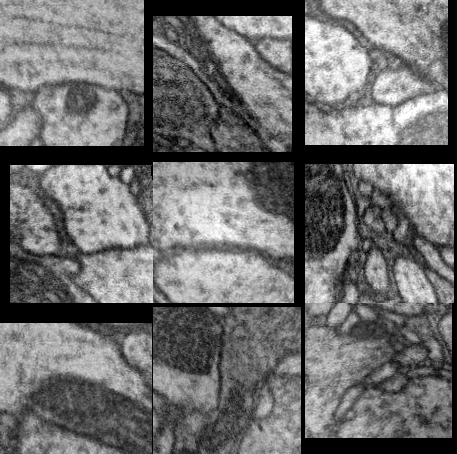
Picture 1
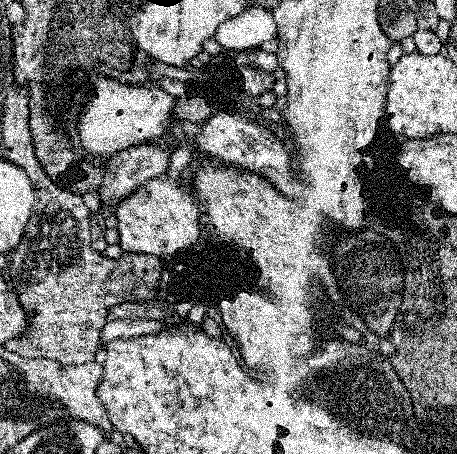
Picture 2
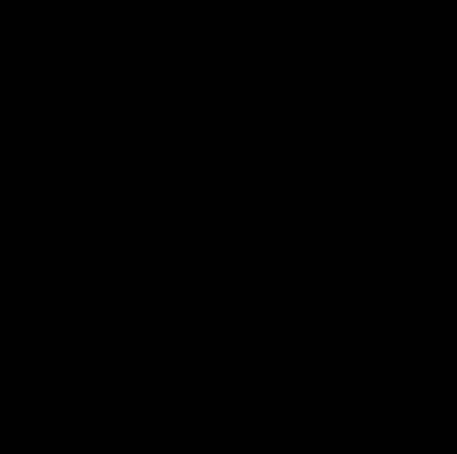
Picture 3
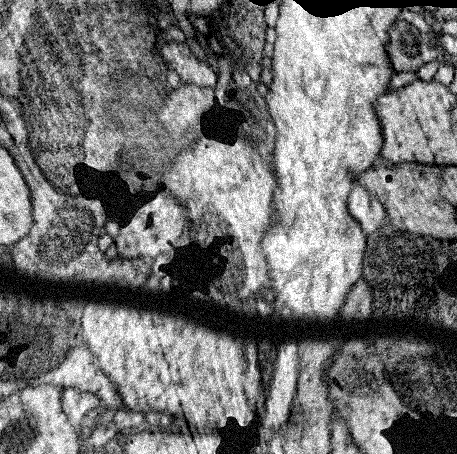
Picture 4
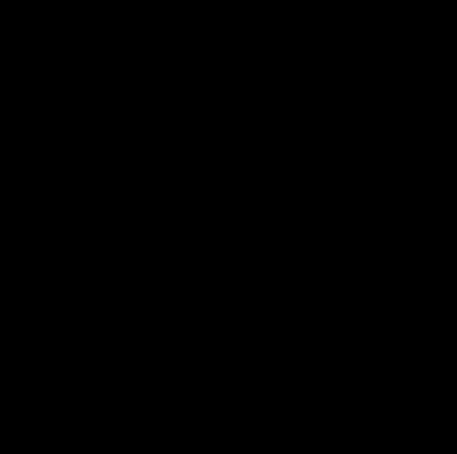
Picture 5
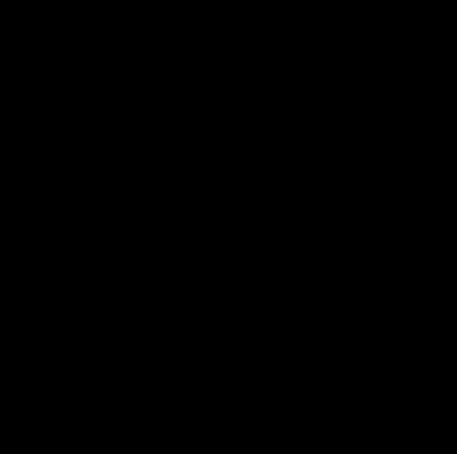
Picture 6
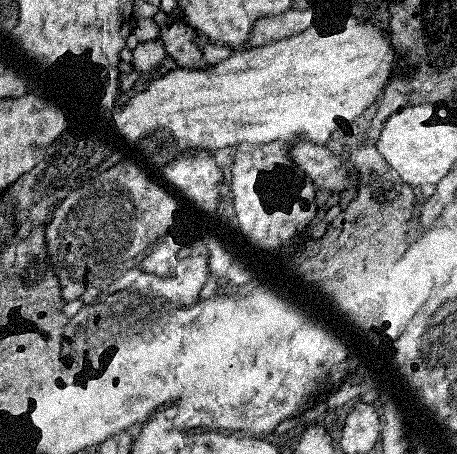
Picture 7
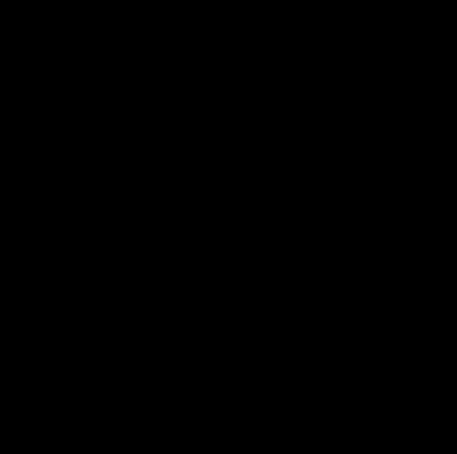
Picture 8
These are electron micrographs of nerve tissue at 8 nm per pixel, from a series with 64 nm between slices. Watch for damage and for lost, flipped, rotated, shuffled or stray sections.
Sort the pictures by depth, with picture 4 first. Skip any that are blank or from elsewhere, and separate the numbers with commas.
4, 2, 7, 1

